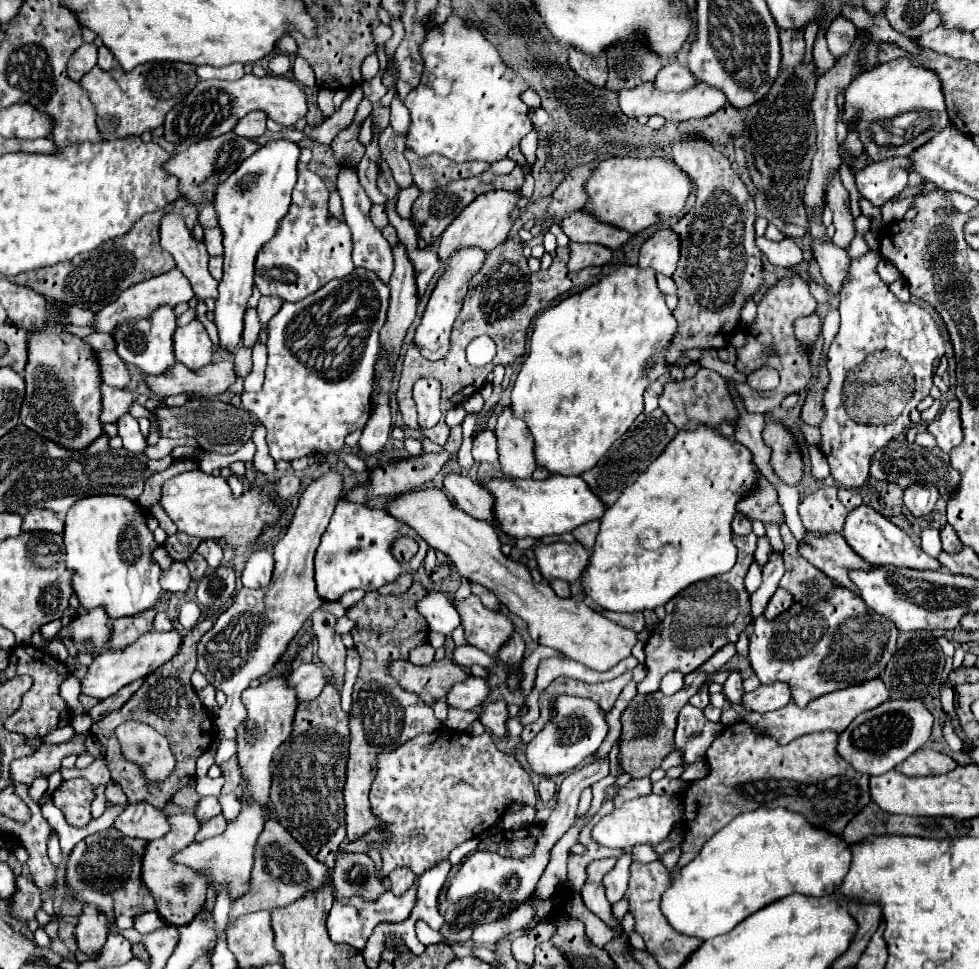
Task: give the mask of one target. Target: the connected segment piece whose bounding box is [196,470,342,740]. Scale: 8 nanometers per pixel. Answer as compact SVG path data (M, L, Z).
M330 470L302 492L286 536L274 546L276 568L268 588L240 588L232 604L218 614L214 628L198 642L196 670L202 672L214 688L220 688L228 696L228 702L214 714L216 736L222 740L236 740L236 728L244 722L242 692L254 678L264 676L278 662L306 618L322 604L314 584L314 552L330 522L340 490L342 476Z

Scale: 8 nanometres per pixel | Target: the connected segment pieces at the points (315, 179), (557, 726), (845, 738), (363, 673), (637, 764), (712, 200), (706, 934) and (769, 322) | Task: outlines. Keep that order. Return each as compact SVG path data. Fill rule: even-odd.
M310 170L302 172L292 192L290 210L280 222L280 236L264 244L256 258L254 282L260 294L276 294L286 302L298 302L320 290L326 282L348 276L354 268L350 228L330 214L328 188L322 178Z
M560 696L560 700L556 702L554 718L534 740L528 742L528 750L526 750L528 764L532 772L544 778L554 778L556 774L568 772L576 768L580 762L584 762L588 756L592 756L602 744L606 732L608 732L608 726L604 722L604 714L596 708L592 700Z
M888 700L864 714L858 714L852 724L840 734L838 752L858 772L880 776L894 770L902 760L920 750L932 732L932 714L920 700Z
M412 582L412 586L404 594L388 594L382 596L378 592L366 592L366 596L346 610L346 616L356 622L352 628L356 650L362 658L358 680L354 684L354 704L350 714L350 758L346 768L346 786L344 786L344 802L346 802L346 834L348 842L356 842L366 836L372 828L380 828L382 842L372 842L368 846L368 856L376 864L376 874L388 884L388 878L382 874L382 848L388 846L386 824L378 820L368 802L368 790L378 770L378 754L390 748L400 748L418 734L436 732L440 728L440 720L434 716L432 708L428 708L416 694L404 692L398 688L396 680L388 676L388 662L398 658L408 658L408 652L426 642L428 624L416 612L416 602L426 594L426 588L420 582Z
M726 644L712 656L712 660L706 660L696 672L690 672L684 678L684 686L674 696L664 696L660 690L652 694L636 694L634 700L628 704L628 708L622 712L622 734L620 734L620 750L618 758L622 762L622 770L630 774L632 778L646 778L652 770L660 768L660 762L672 752L674 748L674 730L676 730L676 718L682 710L682 706L688 704L688 700L700 690L700 686L712 676L718 668L722 668L732 656L736 654L736 644Z
M688 138L672 146L672 158L684 172L688 172L696 180L696 202L688 210L688 214L672 228L680 234L680 260L678 268L672 274L672 280L678 286L678 308L674 316L678 320L676 336L670 346L664 350L664 358L668 364L682 360L682 350L688 348L720 348L730 342L730 336L740 322L740 308L746 296L752 296L754 290L762 284L762 252L754 244L754 200L748 194L740 176L732 170L728 158L714 150L708 142L698 138Z
M758 808L756 812L736 816L736 820L716 832L708 844L702 846L698 856L680 870L668 892L664 892L660 906L674 930L710 940L730 932L742 920L784 896L796 892L806 896L832 894L848 874L850 862L852 852L844 836L828 836L828 832L812 828L804 816L796 816L796 812L788 812L786 808Z
M784 276L780 278L772 288L766 290L762 300L758 302L758 314L756 320L748 326L746 344L742 348L736 348L736 370L742 374L750 374L756 368L772 366L780 374L780 386L772 392L756 392L748 388L748 384L738 384L738 394L744 400L744 406L748 412L772 412L780 406L780 402L798 390L804 390L812 378L812 366L810 366L810 346L804 346L796 336L792 322L800 316L810 316L816 310L816 300L808 292L808 284L800 276Z

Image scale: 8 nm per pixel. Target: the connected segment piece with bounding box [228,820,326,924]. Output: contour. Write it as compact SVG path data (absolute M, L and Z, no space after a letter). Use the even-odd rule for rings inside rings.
M268 820L260 840L256 844L256 864L252 868L252 888L240 896L240 900L232 900L232 908L228 914L228 924L238 920L242 914L272 910L276 906L286 906L300 898L306 890L316 890L326 876L326 866L314 860L288 832L278 820ZM302 868L306 870L306 878L302 878Z

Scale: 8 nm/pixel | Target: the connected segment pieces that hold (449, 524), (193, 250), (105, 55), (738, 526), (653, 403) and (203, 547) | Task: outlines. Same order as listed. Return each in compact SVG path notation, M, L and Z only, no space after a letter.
M430 488L430 490L410 492L398 500L388 502L388 512L390 516L414 528L432 548L444 552L450 558L450 562L456 566L460 576L492 590L496 598L512 614L520 616L528 624L528 632L534 642L556 648L568 658L598 672L604 672L630 656L630 650L636 644L634 630L610 622L602 614L594 612L586 602L574 602L572 598L558 598L548 582L536 584L524 564L514 562L502 554L498 534L494 532L492 526L452 506L452 502L446 498L442 490Z
M168 214L162 218L160 246L174 256L176 268L190 280L198 300L216 300L218 282L208 272L208 250L204 244L198 244L194 240L182 216Z
M106 46L98 48L98 66L104 66L104 70L110 70L114 66L114 54Z
M736 514L732 520L732 532L736 536L748 536L748 534L752 534L752 522L748 522L748 518Z
M656 380L656 382L652 382L648 388L646 388L646 392L644 392L644 404L646 404L646 412L652 412L652 410L656 410L658 408L658 396L660 396L660 392L662 392L662 382L660 380Z
M212 539L202 541L196 552L203 556L212 569L220 565L223 557L222 548Z

